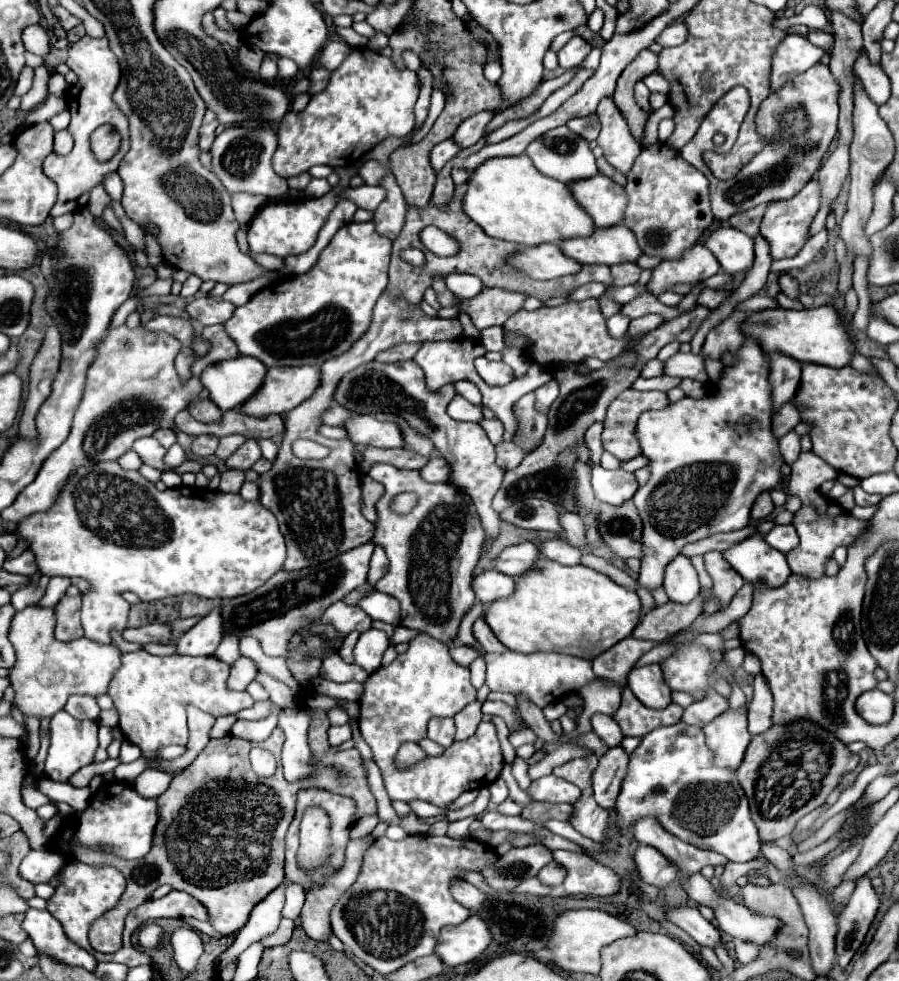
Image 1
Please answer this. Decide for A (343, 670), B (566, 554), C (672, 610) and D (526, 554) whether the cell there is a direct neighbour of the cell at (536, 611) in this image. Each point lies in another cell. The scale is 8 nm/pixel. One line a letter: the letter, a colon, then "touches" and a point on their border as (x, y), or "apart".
A: apart
B: touches (558, 561)
C: touches (635, 627)
D: touches (527, 569)

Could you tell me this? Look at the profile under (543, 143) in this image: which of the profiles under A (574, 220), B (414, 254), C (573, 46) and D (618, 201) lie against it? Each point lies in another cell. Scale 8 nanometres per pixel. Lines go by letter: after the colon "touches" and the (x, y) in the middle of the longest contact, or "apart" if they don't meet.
A: touches (540, 171)
B: apart
C: apart
D: touches (582, 178)

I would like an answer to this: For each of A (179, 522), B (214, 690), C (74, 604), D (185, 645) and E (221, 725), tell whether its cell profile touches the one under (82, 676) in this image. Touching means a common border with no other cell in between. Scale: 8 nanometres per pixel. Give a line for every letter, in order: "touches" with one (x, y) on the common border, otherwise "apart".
A: touches (96, 641)
B: touches (115, 673)
C: touches (54, 630)
D: apart
E: apart

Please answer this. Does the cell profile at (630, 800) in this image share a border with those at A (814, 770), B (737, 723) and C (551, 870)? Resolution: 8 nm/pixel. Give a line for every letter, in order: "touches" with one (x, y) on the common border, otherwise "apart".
A: touches (748, 805)
B: touches (711, 754)
C: apart

